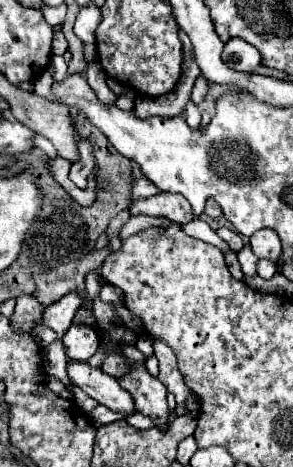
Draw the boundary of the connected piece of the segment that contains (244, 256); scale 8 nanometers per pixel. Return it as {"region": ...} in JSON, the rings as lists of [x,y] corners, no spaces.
{"region":[[[249,244],[243,246],[243,250],[237,254],[237,258],[241,262],[241,270],[245,272],[245,276],[257,276],[257,262],[259,262],[259,258],[253,254]]]}

